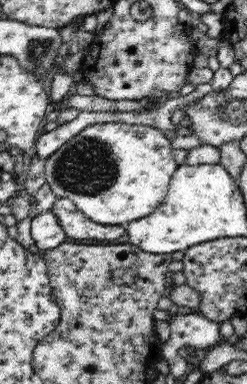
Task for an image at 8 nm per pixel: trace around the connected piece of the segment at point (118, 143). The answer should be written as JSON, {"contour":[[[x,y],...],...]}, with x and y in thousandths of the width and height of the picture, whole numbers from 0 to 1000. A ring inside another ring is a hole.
{"contour":[[[389,320],[336,336],[182,419],[182,471],[235,516],[283,518],[356,570],[413,586],[510,586],[632,547],[672,518],[696,458],[725,440],[688,362],[599,326]]]}

